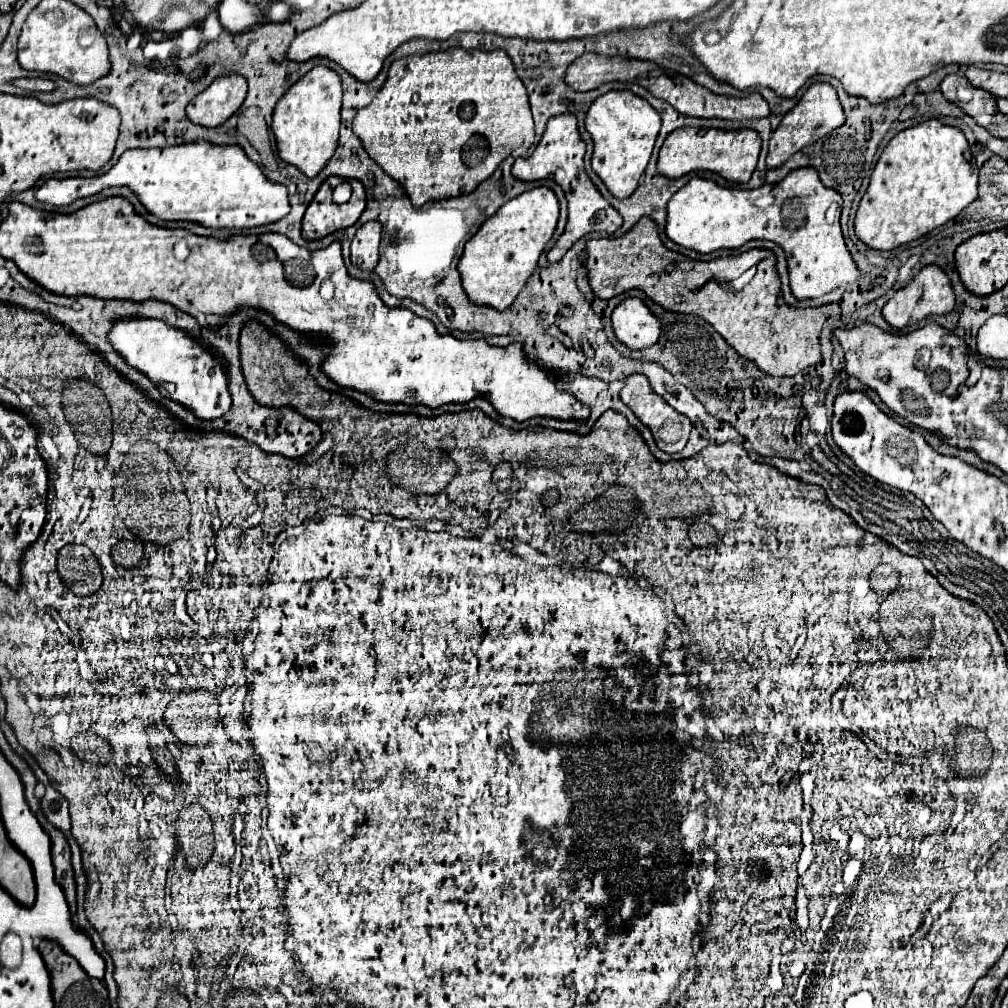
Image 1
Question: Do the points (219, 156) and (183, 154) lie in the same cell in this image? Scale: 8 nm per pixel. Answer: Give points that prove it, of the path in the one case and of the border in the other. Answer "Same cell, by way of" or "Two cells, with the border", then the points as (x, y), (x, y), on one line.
Same cell, by way of (201, 159)

